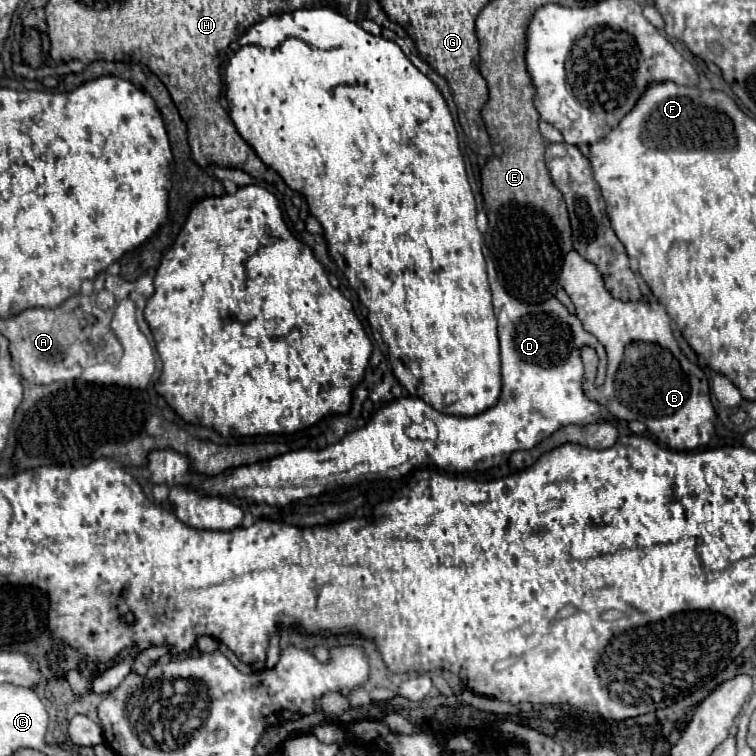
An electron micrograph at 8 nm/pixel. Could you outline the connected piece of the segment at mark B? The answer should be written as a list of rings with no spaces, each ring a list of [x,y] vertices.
[[[574,250],[564,260],[560,284],[572,298],[586,330],[604,344],[608,354],[606,382],[594,388],[590,398],[606,406],[616,418],[644,422],[648,432],[654,432],[660,442],[668,442],[672,450],[706,446],[714,432],[714,408],[706,392],[708,384],[702,372],[680,354],[666,310],[642,302],[616,300],[604,288],[598,266]]]

